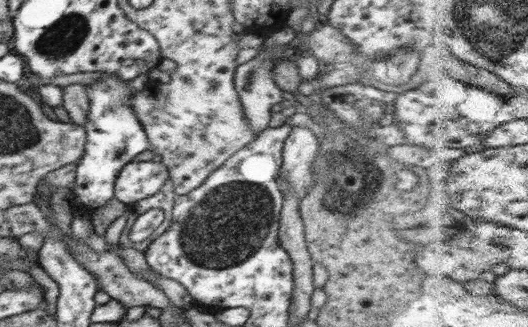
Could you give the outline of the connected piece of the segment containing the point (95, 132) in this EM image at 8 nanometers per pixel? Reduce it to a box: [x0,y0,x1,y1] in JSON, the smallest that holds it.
[73,72,150,209]

